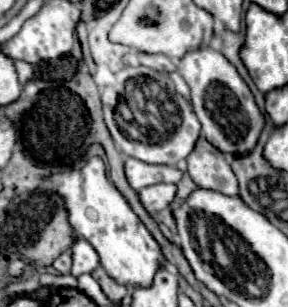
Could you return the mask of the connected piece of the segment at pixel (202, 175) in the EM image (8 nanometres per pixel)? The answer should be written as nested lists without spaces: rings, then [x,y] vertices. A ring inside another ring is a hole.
[[[204,136],[198,138],[196,148],[188,156],[188,174],[198,188],[238,196],[238,180],[230,164],[226,162],[224,154],[218,152]]]

